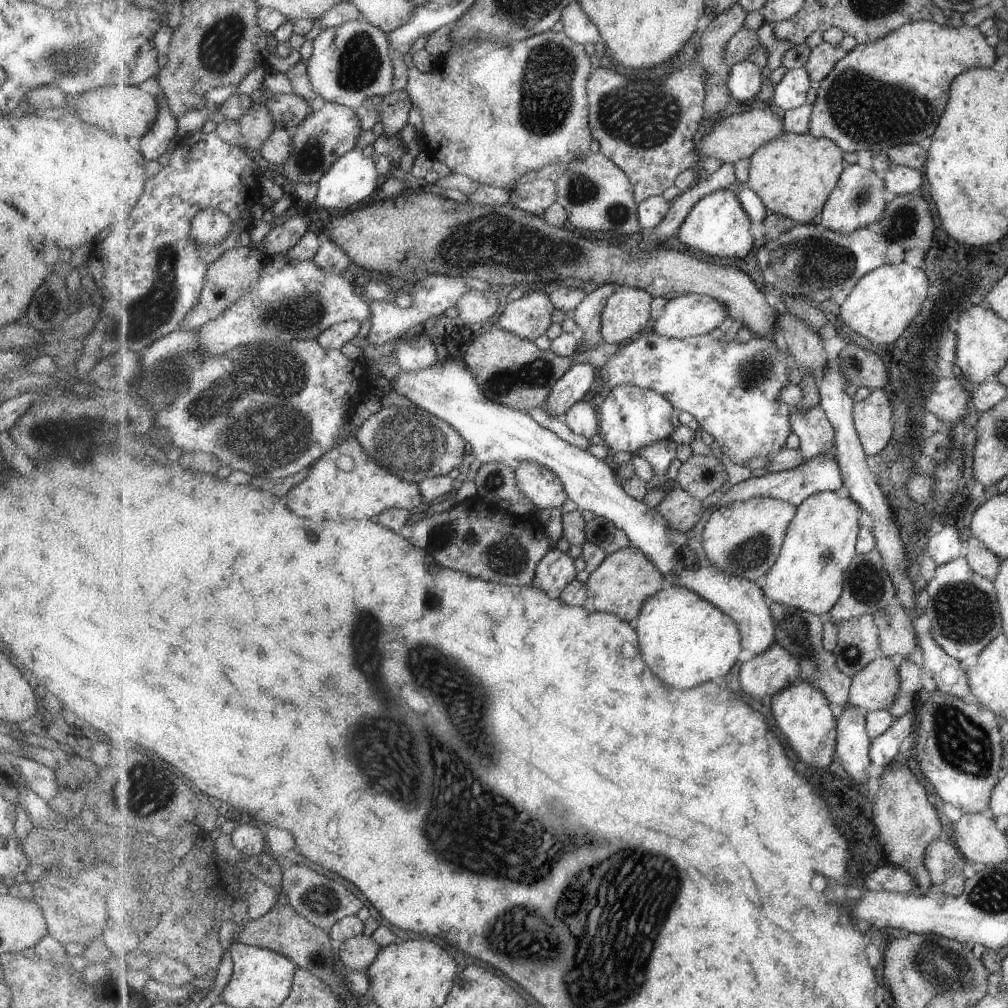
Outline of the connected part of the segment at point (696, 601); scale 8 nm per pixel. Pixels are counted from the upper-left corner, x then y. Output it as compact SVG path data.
M667 584L646 600L637 618L640 648L647 664L673 688L693 688L707 681L723 681L743 652L742 632L722 609L685 587Z

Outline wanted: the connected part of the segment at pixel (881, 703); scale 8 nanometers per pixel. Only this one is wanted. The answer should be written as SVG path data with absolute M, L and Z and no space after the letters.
M879 656L852 679L850 704L866 713L889 711L902 690L901 676L891 657Z

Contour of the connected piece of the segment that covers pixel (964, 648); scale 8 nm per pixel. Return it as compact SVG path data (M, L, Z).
M966 556L937 566L935 576L925 589L928 603L923 612L932 620L932 638L952 657L962 661L979 655L989 643L1004 634L995 581L976 573Z

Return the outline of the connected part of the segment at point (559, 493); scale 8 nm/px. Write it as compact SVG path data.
M521 461L514 470L519 492L532 502L535 510L559 509L569 499L562 478L548 466Z

